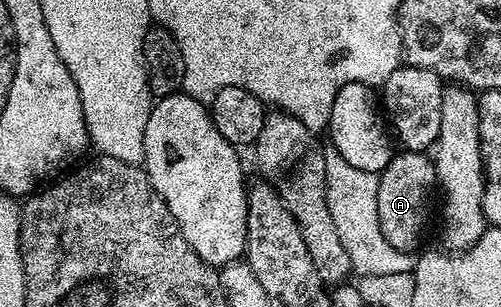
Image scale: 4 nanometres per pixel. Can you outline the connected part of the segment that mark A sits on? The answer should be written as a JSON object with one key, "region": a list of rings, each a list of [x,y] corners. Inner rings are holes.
{"region":[[[399,151],[379,173],[377,183],[377,220],[381,234],[398,251],[418,250],[419,240],[427,229],[427,216],[431,213],[431,192],[437,189],[433,160],[426,152]]]}

